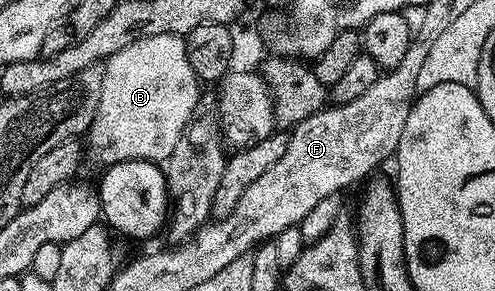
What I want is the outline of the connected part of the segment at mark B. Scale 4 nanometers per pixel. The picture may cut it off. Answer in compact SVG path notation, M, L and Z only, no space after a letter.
M169 33L141 37L133 41L133 45L125 45L125 49L113 53L102 64L102 68L101 101L91 127L85 133L86 158L103 163L104 168L134 159L166 161L173 149L177 149L177 141L181 141L181 133L191 124L197 111L195 106L199 103L201 80L193 73L193 65L189 65L186 38Z

